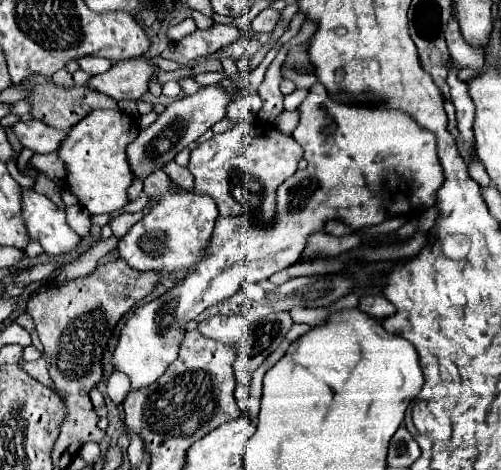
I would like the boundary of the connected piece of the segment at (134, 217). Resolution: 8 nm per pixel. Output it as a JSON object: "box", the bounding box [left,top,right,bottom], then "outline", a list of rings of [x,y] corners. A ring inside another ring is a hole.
{"box":[111,211,143,237],"outline":[[[143,211],[141,213],[121,213],[111,221],[111,229],[117,237],[123,237],[139,219],[143,219]]]}

